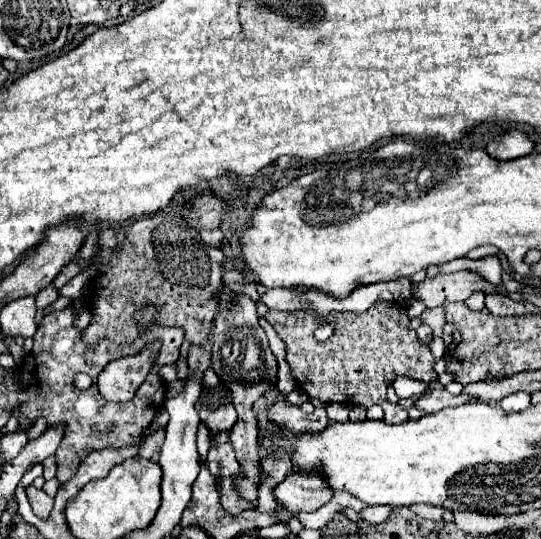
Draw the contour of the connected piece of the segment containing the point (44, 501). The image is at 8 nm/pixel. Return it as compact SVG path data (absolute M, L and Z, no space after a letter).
M33 486L27 488L27 496L29 496L29 502L31 502L33 514L39 516L41 520L47 520L49 514L51 514L51 508L53 508L53 498L49 498L43 490L37 490Z

